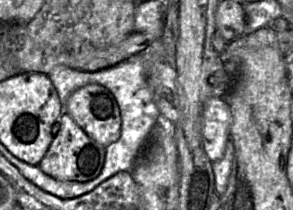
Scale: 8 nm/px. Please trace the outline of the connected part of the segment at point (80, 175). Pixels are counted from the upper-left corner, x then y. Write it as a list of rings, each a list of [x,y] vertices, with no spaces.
[[[66,113],[59,117],[59,131],[38,164],[47,175],[62,181],[87,182],[96,178],[102,170],[106,148],[90,138]]]

